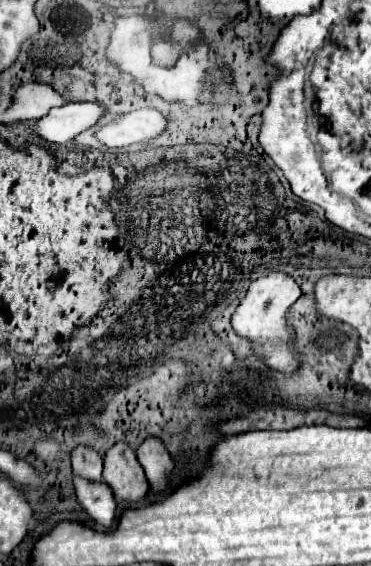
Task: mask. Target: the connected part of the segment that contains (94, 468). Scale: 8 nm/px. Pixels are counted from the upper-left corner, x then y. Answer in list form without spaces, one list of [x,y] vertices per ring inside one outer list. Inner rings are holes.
[[[78,445],[70,453],[70,459],[74,475],[86,477],[90,481],[102,481],[102,457],[98,455],[98,451],[88,445]]]

